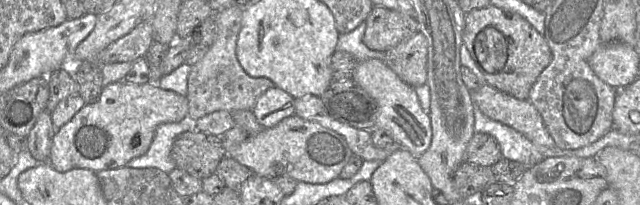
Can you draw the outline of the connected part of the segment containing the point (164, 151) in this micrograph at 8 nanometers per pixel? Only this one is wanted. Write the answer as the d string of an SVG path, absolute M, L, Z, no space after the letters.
M188 119L163 123L156 129L153 141L148 151L127 163L132 168L157 168L169 174L175 167L175 162L171 157L172 145L175 138L182 132L193 128L193 124Z

